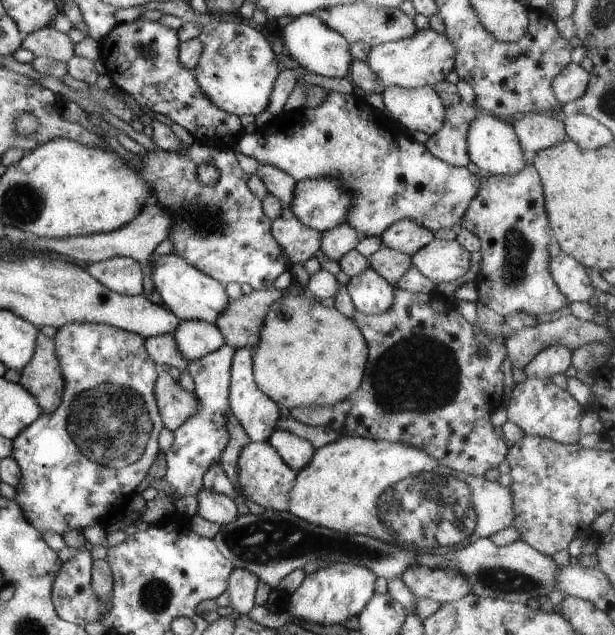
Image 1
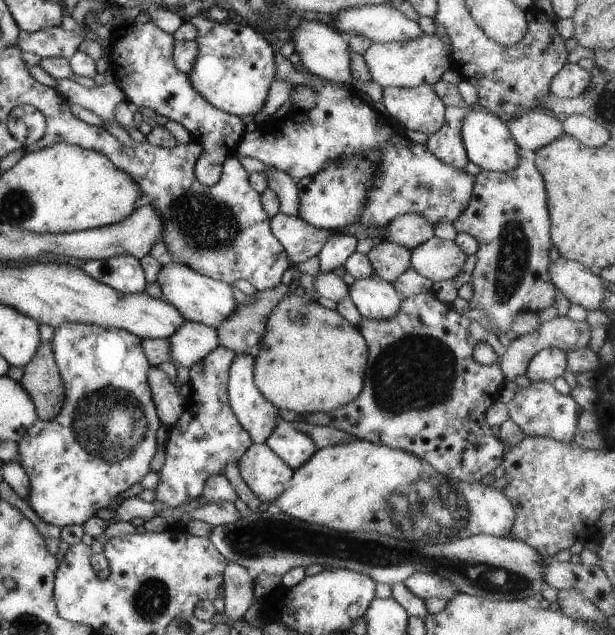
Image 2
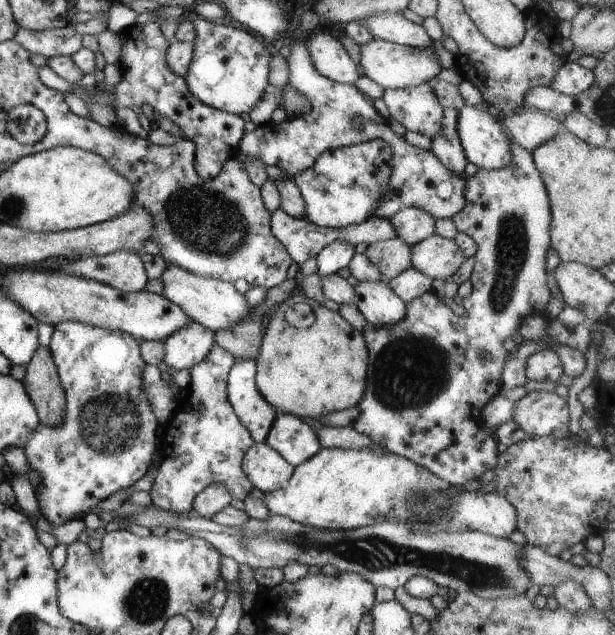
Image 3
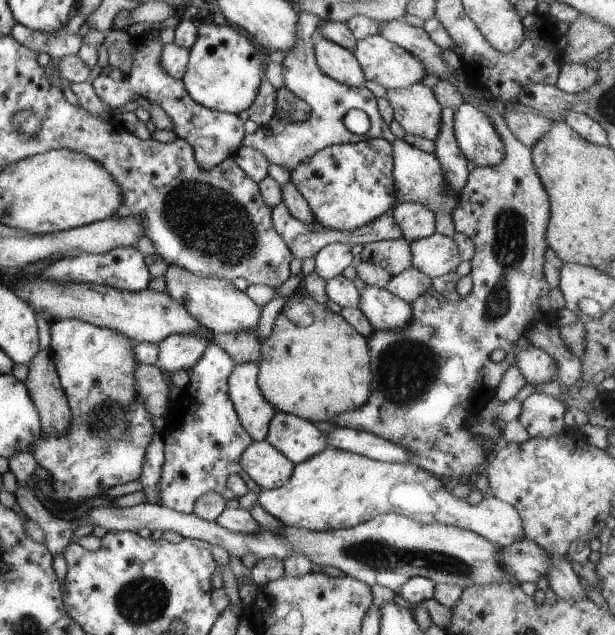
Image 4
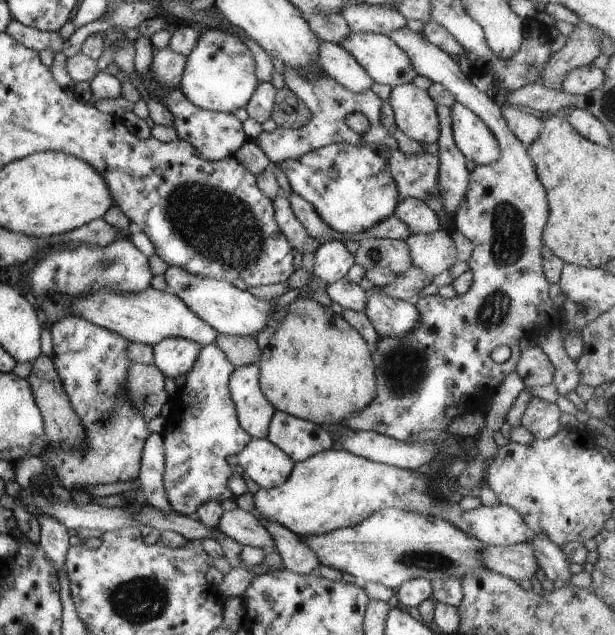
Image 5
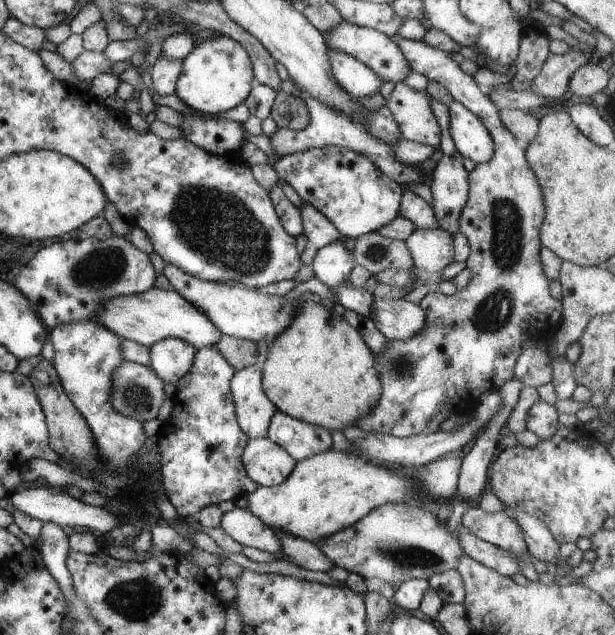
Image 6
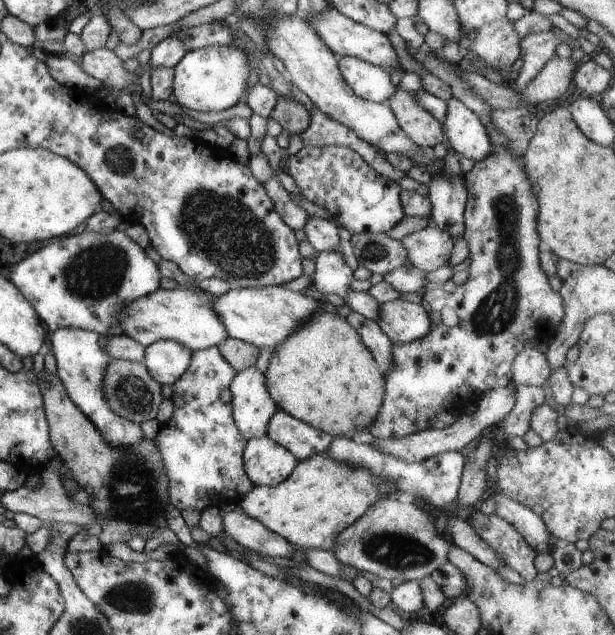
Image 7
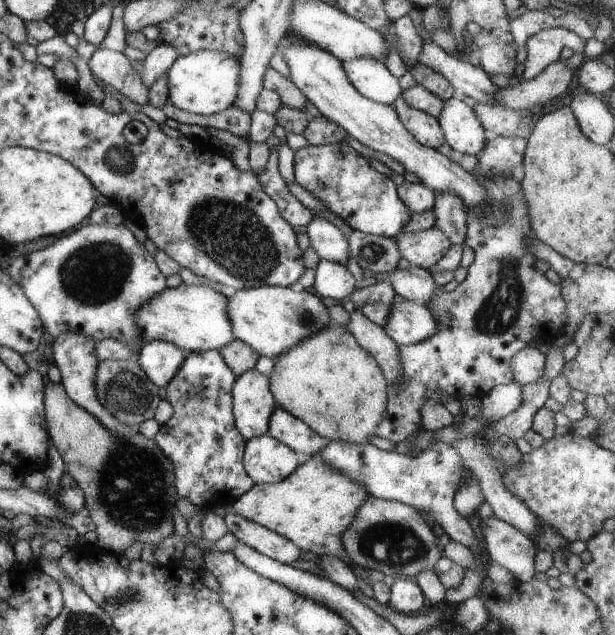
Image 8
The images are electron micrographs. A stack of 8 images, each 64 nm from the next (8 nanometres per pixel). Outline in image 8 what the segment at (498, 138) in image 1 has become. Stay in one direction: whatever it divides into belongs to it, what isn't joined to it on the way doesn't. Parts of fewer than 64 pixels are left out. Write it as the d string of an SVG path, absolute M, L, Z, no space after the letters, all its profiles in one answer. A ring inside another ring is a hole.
M454 96L443 101L443 104L442 112L437 119L443 130L445 142L457 155L478 156L484 150L489 134L476 116L471 102Z

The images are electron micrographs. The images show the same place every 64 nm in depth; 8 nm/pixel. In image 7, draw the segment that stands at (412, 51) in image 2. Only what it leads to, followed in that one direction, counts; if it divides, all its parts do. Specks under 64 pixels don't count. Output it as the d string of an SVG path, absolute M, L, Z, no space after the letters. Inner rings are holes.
M332 7L330 10L324 10L320 14L310 16L307 18L308 24L316 30L316 34L324 40L324 44L338 56L354 57L369 62L382 70L386 70L390 76L396 72L396 70L402 70L405 73L398 54L393 48L387 34L382 34L376 30L372 30L363 24L358 24L350 18L346 18L343 14L340 14L336 8Z

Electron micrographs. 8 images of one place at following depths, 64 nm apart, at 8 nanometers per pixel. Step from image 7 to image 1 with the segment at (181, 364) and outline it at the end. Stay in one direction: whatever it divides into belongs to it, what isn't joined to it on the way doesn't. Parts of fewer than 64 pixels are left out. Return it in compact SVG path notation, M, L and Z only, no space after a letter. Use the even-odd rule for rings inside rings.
M180 321L174 338L178 344L178 352L188 363L225 345L224 336L214 322Z

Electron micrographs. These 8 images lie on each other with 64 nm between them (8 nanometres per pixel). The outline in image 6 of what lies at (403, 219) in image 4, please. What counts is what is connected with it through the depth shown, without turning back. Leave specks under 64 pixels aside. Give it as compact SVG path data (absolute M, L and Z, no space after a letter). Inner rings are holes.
M403 191L399 215L410 220L418 230L440 229L433 208L419 195Z

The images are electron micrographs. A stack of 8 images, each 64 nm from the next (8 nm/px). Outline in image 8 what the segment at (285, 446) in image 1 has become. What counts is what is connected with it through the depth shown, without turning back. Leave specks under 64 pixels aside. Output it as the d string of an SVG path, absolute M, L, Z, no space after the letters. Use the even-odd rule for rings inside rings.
M279 406L272 412L267 434L288 446L290 450L310 456L317 455L330 442L328 438L316 434L305 422Z

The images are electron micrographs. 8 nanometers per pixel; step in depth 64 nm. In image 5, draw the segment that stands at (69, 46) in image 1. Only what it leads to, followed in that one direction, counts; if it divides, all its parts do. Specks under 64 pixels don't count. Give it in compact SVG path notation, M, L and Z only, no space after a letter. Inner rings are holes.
M16 20L7 25L5 33L38 54L45 49L54 54L62 53L68 41L68 39L63 39L58 31L38 31L36 28L22 25Z

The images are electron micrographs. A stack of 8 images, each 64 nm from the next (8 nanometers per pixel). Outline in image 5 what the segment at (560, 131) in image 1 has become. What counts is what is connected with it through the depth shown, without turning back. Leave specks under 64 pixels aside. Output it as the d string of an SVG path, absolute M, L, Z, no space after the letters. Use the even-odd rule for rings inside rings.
M501 104L502 116L508 123L516 138L526 147L529 147L540 136L544 128L544 117L529 112L520 111L517 107Z

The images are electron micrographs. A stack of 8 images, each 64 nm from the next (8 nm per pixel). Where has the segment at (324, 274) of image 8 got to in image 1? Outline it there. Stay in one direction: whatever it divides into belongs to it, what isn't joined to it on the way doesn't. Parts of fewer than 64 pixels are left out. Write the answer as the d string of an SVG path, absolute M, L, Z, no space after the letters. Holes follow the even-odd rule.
M346 221L340 226L334 226L322 232L321 250L328 260L338 262L342 256L354 250L362 236L358 234Z

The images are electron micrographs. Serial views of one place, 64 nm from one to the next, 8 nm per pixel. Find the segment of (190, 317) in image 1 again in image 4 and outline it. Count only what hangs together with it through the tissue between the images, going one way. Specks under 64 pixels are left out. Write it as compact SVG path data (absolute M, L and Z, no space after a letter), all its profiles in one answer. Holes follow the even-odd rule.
M175 265L169 266L164 280L166 293L182 303L186 311L210 333L238 333L258 329L263 308L232 283L215 277L200 277Z

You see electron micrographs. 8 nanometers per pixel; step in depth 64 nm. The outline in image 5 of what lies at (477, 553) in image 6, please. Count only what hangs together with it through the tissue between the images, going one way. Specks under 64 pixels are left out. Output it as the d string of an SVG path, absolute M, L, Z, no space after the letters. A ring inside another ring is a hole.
M530 542L506 547L482 544L478 554L486 568L516 582L530 580L540 568Z

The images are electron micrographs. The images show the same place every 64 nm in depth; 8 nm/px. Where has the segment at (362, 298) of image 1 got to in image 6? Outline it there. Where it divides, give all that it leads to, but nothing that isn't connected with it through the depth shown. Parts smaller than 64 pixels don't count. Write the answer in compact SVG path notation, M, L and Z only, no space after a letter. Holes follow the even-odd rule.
M376 298L370 318L382 336L390 341L412 338L426 326L424 310L405 299Z

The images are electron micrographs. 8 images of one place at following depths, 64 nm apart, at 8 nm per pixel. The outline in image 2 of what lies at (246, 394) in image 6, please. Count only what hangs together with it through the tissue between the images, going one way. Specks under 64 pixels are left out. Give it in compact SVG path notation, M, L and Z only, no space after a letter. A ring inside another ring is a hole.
M248 354L235 355L230 365L228 402L234 416L240 422L240 426L248 432L248 436L250 436L253 443L265 443L268 435L272 434L272 431L280 422L279 408L274 406L267 398L264 398L264 395L258 390L254 382L254 359Z

